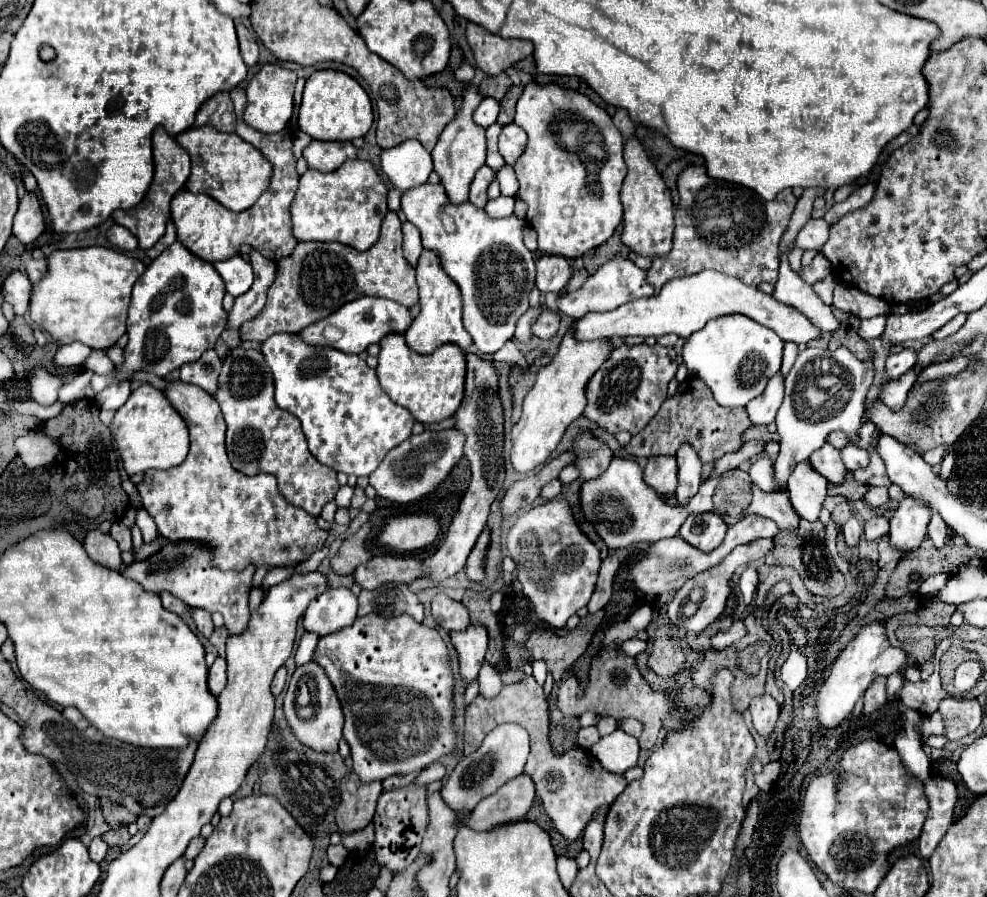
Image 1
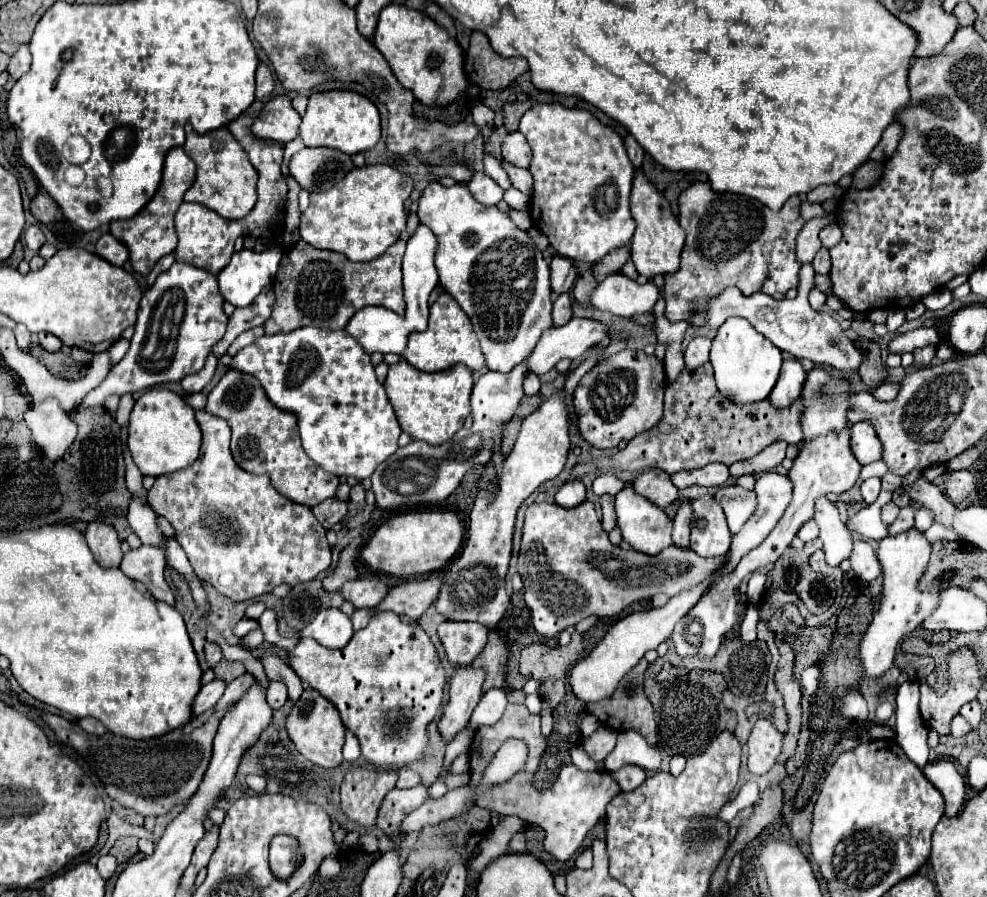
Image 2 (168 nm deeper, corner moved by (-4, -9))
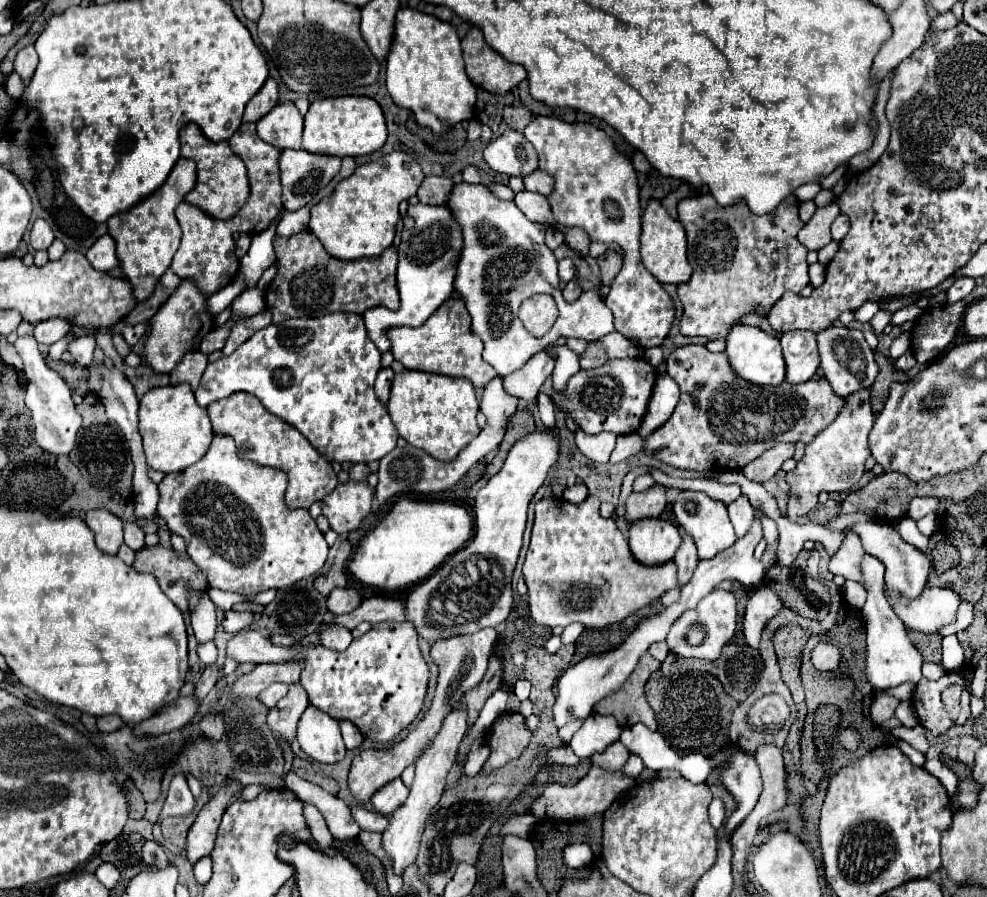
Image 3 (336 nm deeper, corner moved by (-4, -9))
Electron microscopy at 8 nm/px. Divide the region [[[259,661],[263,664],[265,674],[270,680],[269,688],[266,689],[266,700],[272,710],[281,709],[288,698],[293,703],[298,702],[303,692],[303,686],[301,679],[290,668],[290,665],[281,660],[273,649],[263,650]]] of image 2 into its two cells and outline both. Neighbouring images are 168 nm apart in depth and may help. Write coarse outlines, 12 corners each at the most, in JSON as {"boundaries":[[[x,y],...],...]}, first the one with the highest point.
{"boundaries":[[[273,649],[263,650],[259,661],[268,680],[283,682],[288,698],[298,702],[301,679]],[[270,681],[266,689],[267,703],[273,711],[288,700],[283,682]]]}

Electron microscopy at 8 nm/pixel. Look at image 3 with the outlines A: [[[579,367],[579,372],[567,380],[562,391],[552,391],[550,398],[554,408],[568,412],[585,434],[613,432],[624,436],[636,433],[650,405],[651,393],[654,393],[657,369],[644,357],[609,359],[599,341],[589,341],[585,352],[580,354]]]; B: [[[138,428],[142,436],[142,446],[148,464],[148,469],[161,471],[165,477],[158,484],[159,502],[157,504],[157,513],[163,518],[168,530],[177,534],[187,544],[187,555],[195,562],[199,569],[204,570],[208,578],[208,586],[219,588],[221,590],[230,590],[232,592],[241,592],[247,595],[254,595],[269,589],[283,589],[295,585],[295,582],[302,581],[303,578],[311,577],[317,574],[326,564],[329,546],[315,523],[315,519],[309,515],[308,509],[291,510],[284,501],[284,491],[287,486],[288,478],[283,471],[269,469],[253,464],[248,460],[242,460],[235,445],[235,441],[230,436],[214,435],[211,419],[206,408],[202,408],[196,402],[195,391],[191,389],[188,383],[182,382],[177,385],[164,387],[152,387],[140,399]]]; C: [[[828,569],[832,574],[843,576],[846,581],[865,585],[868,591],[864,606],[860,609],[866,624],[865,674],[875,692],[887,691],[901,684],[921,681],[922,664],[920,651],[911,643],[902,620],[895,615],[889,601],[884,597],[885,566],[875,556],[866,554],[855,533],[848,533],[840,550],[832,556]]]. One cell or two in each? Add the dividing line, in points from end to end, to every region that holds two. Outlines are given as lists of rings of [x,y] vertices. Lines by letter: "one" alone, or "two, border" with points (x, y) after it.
A: two, border (610, 359), (596, 368), (580, 369)
B: two, border (214, 435), (208, 448), (197, 461), (186, 468), (170, 471), (165, 474)
C: two, border (866, 554), (861, 562), (861, 572), (865, 584)

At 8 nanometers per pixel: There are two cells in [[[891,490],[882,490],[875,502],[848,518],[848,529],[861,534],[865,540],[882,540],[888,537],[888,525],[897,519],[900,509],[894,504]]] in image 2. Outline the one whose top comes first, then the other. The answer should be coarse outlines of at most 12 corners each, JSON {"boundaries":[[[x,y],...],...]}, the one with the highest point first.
{"boundaries":[[[882,490],[875,502],[848,518],[848,529],[865,540],[888,537],[880,518],[891,490]],[[893,501],[884,504],[880,518],[885,525],[897,519],[900,509]]]}

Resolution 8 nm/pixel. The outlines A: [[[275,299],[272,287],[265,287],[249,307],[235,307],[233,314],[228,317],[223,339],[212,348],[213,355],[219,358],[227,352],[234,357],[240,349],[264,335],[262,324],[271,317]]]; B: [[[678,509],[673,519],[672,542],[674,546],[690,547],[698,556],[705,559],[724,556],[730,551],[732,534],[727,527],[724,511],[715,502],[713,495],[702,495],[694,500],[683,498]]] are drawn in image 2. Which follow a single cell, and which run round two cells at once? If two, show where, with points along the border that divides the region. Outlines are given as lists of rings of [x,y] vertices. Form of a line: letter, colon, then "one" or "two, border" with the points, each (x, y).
A: two, border (261, 326), (258, 325), (243, 331), (228, 346), (227, 351)
B: two, border (693, 500), (691, 503), (692, 518), (689, 525), (690, 546)

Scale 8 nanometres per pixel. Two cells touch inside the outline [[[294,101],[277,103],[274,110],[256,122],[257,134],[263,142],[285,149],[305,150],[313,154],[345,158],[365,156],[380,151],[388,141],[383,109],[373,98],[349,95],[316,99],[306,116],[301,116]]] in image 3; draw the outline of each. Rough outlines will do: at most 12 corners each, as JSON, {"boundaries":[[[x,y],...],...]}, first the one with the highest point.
{"boundaries":[[[373,98],[316,99],[302,150],[345,158],[388,141]],[[277,103],[256,122],[259,138],[281,151],[302,149],[304,116]]]}

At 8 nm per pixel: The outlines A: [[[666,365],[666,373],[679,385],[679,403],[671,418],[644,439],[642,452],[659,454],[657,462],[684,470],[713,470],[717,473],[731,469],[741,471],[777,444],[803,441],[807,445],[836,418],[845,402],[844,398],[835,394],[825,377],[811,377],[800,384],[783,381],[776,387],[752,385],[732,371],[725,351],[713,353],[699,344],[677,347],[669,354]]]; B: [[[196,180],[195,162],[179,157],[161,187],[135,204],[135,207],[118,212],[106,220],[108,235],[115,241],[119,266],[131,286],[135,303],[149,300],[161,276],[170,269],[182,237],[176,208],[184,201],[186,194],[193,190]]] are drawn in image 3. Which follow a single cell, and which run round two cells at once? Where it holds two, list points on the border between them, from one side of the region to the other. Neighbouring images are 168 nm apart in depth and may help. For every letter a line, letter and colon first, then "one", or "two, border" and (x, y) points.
A: one
B: one

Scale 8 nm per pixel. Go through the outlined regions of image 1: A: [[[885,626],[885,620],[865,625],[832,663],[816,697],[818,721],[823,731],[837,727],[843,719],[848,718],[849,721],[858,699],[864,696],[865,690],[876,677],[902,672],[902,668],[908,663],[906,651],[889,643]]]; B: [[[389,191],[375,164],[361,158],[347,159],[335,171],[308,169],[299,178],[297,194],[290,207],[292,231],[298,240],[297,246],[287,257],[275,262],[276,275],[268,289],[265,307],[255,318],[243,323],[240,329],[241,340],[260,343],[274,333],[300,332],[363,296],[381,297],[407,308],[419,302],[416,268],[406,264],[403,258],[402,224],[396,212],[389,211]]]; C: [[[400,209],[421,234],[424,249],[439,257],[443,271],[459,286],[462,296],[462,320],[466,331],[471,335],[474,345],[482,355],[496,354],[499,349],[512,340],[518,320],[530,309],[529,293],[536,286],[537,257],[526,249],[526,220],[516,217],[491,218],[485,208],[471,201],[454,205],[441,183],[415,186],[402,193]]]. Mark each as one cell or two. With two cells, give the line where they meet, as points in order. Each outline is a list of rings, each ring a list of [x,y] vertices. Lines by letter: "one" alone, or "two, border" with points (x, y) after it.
A: one
B: two, border (389, 211), (380, 224), (378, 238), (365, 250), (358, 250), (335, 241), (298, 241)
C: one

